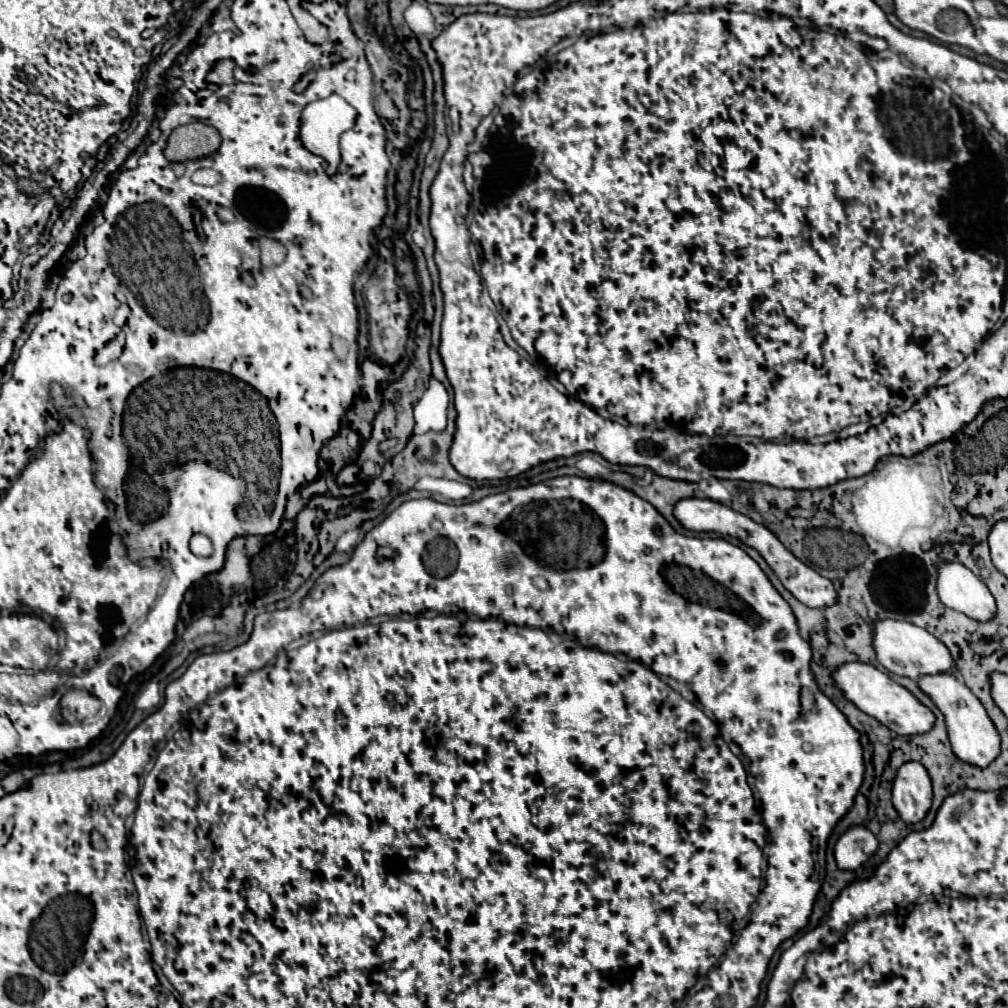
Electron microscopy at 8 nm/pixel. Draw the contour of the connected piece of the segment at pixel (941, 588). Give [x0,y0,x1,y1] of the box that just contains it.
[937,563,997,623]

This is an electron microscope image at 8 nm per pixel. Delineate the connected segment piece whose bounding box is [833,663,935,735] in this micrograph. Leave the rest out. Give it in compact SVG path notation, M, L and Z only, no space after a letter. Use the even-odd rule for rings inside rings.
M845 663L835 673L833 679L837 687L843 689L845 697L855 703L863 713L875 717L883 725L887 725L897 735L921 735L933 729L935 715L931 709L927 709L911 691L895 683L887 673L879 671L873 665L867 663Z

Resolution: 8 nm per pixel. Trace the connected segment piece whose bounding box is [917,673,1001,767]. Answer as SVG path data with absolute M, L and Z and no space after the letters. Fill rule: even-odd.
M949 673L925 675L925 677L919 677L917 683L935 701L935 705L945 715L945 723L947 723L953 753L961 761L965 761L969 765L975 765L975 767L991 765L1001 753L1001 737L999 737L993 721L989 719L983 703L971 693L971 689L963 681L959 681L955 675L949 675Z

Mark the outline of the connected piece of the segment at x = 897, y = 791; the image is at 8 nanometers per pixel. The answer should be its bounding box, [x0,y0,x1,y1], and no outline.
[893,761,933,825]

